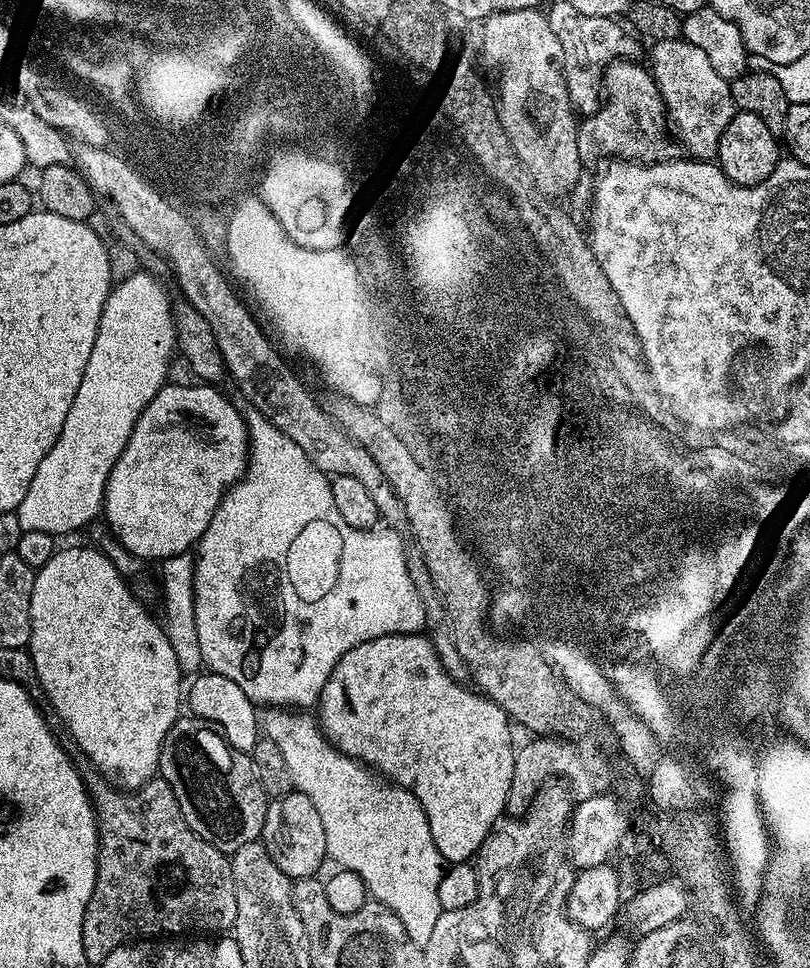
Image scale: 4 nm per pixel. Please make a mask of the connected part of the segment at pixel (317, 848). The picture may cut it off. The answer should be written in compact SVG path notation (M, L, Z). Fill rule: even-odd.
M298 791L287 792L285 796L277 796L266 810L262 842L274 858L274 866L282 870L293 881L312 878L323 864L326 864L326 833L318 810L314 810L314 802L306 798L306 794Z

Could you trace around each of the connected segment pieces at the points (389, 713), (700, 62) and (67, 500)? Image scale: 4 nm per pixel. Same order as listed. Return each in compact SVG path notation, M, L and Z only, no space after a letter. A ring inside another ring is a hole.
M424 634L379 636L354 646L340 659L318 705L324 735L345 756L353 756L393 785L411 790L429 820L438 852L449 865L471 861L505 815L516 754L507 713L487 696L463 688L456 679L444 668L435 643Z
M683 38L678 40L658 40L651 45L652 64L650 71L666 105L667 115L676 123L678 131L684 135L684 144L689 148L691 155L696 158L712 158L716 155L716 147L720 145L722 134L726 126L735 118L738 111L734 98L732 97L732 86L729 81L724 80L714 66L710 66L710 58L706 58L703 50L698 50L689 40Z
M141 270L132 273L125 280L119 281L108 293L98 322L98 334L94 338L94 350L90 350L90 358L86 361L86 370L82 370L82 382L78 382L78 394L74 394L74 402L70 402L70 414L66 414L66 422L62 422L62 434L58 434L54 446L50 446L46 458L42 458L42 462L38 462L38 474L34 474L34 478L30 482L30 490L26 490L26 498L22 498L22 502L16 508L15 513L20 523L21 532L45 532L54 538L61 538L60 536L66 535L67 532L76 532L79 528L86 527L95 516L101 515L106 482L110 478L110 470L114 470L114 462L118 462L122 450L126 450L126 442L130 438L142 410L146 410L146 406L150 406L150 402L158 394L158 390L162 390L165 384L169 383L168 367L172 364L172 352L174 356L177 351L174 307L172 308L171 302L168 301L167 290L154 277L147 276L146 272Z

